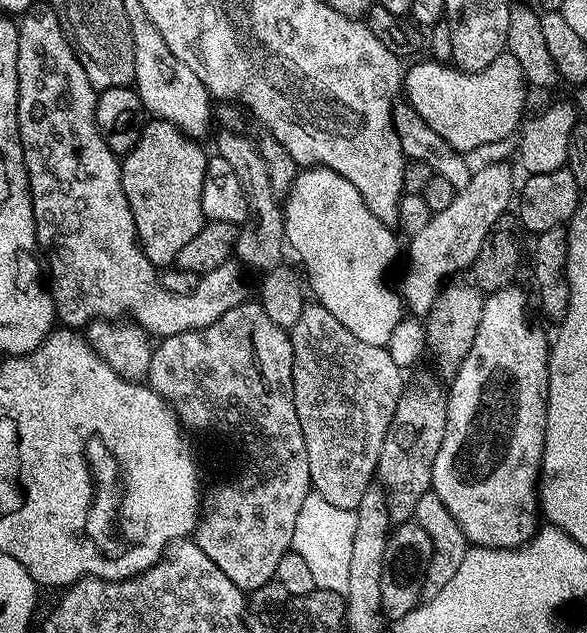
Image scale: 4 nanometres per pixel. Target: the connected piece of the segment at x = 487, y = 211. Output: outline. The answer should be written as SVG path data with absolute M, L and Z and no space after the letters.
M487 164L484 168L479 168L476 170L475 173L471 176L471 181L468 182L467 185L460 187L458 191L455 193L455 197L453 198L453 202L449 202L449 206L445 206L445 210L441 210L440 212L434 213L432 215L431 221L429 222L429 226L423 227L416 236L410 237L409 243L411 244L408 246L406 245L405 248L405 256L407 252L407 273L403 276L403 288L401 287L401 299L403 301L403 307L406 309L408 313L411 312L415 316L419 316L419 318L425 318L429 314L429 310L433 306L433 302L437 298L437 294L443 289L443 285L447 283L448 280L458 277L460 275L459 272L462 270L470 269L471 264L477 258L477 254L481 249L483 249L483 243L487 240L488 236L491 234L491 229L495 227L496 224L499 223L500 220L504 219L505 213L503 212L506 210L507 207L512 207L513 204L513 193L516 191L517 188L517 179L515 180L515 176L511 173L511 168L507 164Z

